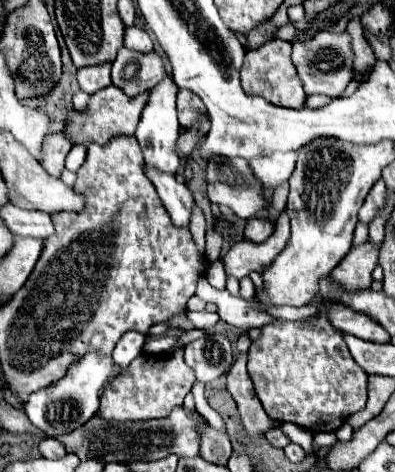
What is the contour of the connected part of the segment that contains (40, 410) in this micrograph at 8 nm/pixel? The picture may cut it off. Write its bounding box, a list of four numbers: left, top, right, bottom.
[24,353,114,437]

